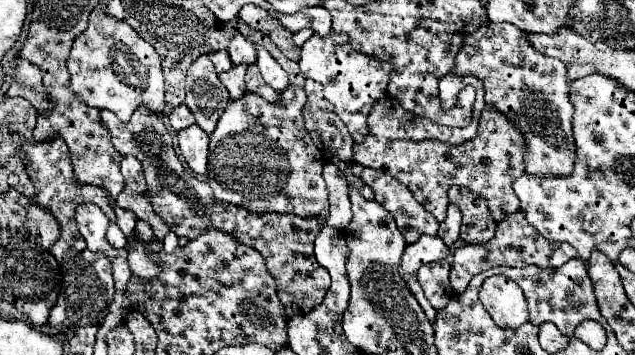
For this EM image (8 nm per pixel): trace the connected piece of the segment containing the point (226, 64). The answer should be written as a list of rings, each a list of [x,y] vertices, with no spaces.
[[[226,50],[212,52],[212,54],[210,54],[210,60],[212,60],[212,64],[214,64],[216,74],[222,74],[222,72],[226,72],[226,70],[232,68],[232,60],[228,58],[228,52],[226,52]]]

